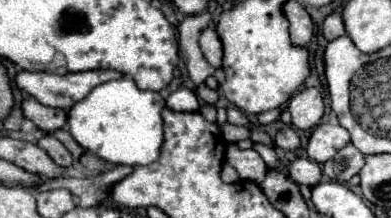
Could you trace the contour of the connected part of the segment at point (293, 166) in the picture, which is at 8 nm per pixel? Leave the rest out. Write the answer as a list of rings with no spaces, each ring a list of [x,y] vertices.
[[[299,157],[287,165],[287,171],[289,171],[289,179],[293,179],[299,185],[311,187],[321,181],[321,167],[311,159]]]

